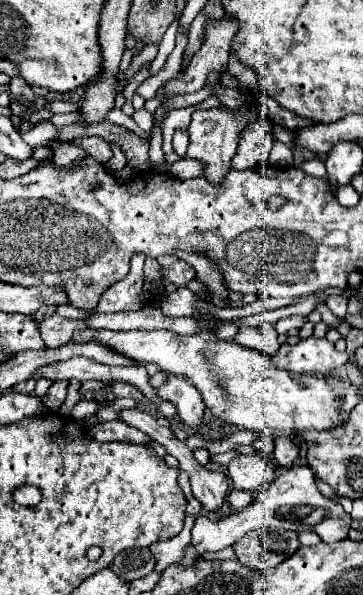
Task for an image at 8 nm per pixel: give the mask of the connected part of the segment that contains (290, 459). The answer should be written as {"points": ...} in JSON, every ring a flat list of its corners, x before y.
{"points":[[276,437,274,445,276,445,274,457,280,463,280,467,290,467,298,455,298,447,294,445,294,441,290,437]]}

